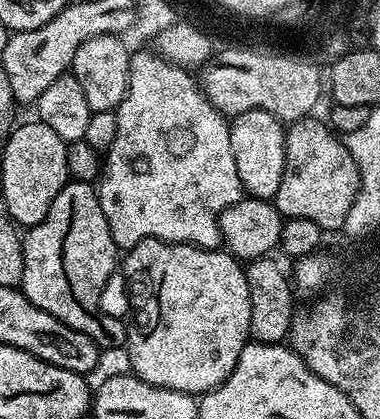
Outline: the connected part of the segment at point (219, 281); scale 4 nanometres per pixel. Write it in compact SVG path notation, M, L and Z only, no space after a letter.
M143 238L134 248L128 249L123 256L123 272L125 280L129 283L129 304L133 307L133 321L127 324L127 349L130 356L132 373L143 382L151 383L155 387L163 387L171 391L186 392L190 394L204 394L218 388L229 377L231 370L239 360L239 354L245 345L250 343L249 323L251 322L251 298L247 290L247 278L242 261L225 250L211 248L197 248L193 244L166 244L163 240Z

